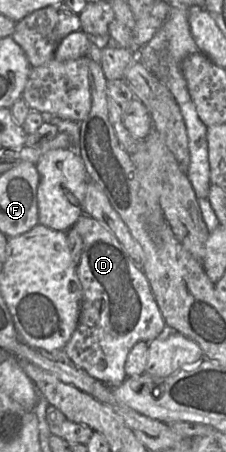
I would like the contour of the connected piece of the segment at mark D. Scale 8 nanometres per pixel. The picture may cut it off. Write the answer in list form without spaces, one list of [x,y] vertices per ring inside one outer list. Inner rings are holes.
[[[82,213],[75,224],[83,246],[76,271],[82,287],[77,326],[63,348],[66,355],[79,368],[109,387],[120,385],[126,378],[125,362],[131,348],[139,341],[150,342],[167,332],[166,323],[157,305],[149,282],[114,234],[93,217]]]

